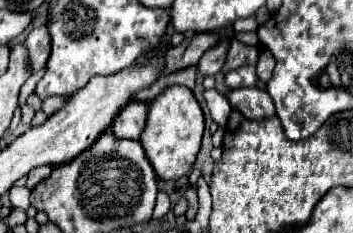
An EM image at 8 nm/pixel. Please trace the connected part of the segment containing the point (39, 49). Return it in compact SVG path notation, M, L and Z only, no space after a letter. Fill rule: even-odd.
M45 26L39 28L31 28L27 38L23 40L23 44L27 46L29 52L29 74L37 74L39 70L45 68L47 58L49 58L49 32Z

